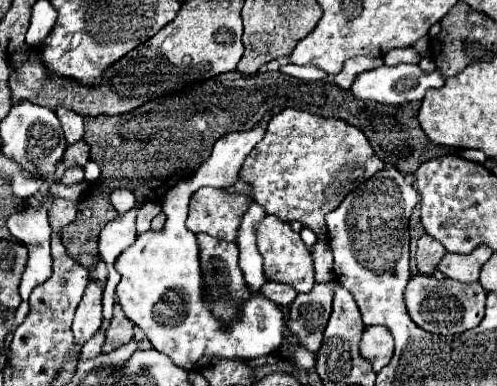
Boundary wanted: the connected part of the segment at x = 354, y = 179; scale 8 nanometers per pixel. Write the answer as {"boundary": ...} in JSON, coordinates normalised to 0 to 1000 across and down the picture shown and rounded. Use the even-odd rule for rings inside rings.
{"boundary":[[[567,285],[543,311],[531,358],[495,409],[483,456],[507,477],[511,518],[531,534],[535,554],[571,575],[600,570],[644,617],[656,611],[656,554],[676,544],[700,497],[769,435],[773,420],[757,409],[728,337],[676,306]]]}

